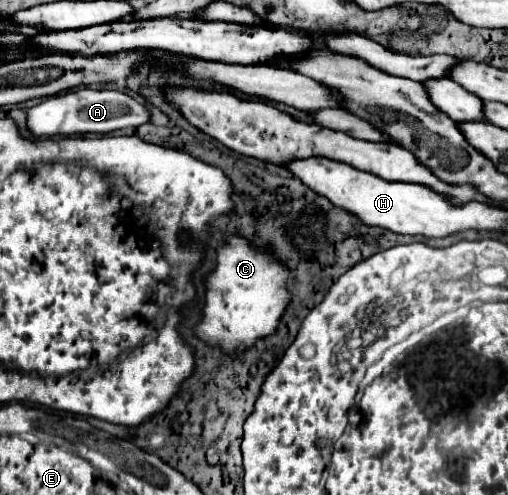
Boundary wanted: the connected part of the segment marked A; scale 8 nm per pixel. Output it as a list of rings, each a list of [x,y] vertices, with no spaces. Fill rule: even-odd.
[[[91,88],[69,90],[63,96],[53,96],[33,108],[27,108],[25,116],[27,116],[27,130],[33,134],[33,138],[41,138],[41,136],[53,138],[57,134],[61,136],[109,134],[113,130],[141,126],[149,122],[149,112],[127,94],[115,90],[91,90]]]

